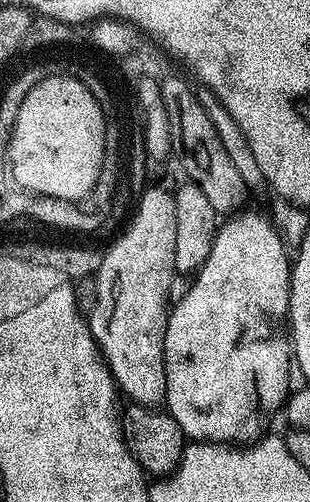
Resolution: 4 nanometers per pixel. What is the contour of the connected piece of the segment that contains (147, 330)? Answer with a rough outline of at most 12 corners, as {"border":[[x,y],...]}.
{"border":[[141,190],[88,315],[118,391],[160,407],[175,198]]}

